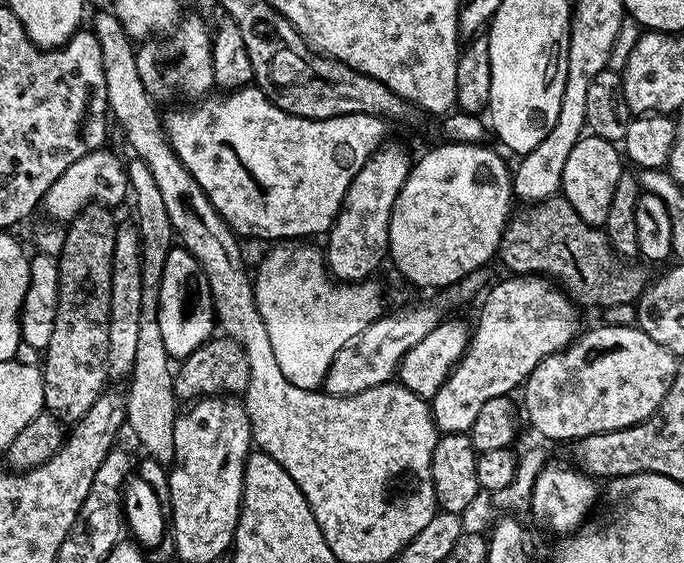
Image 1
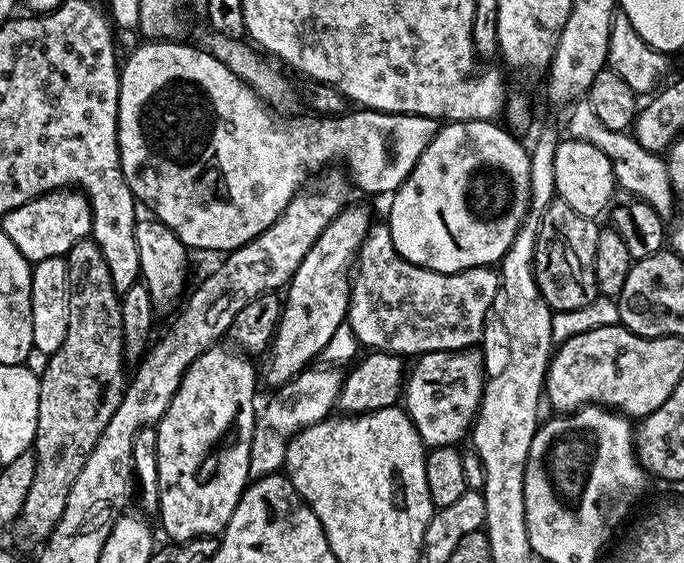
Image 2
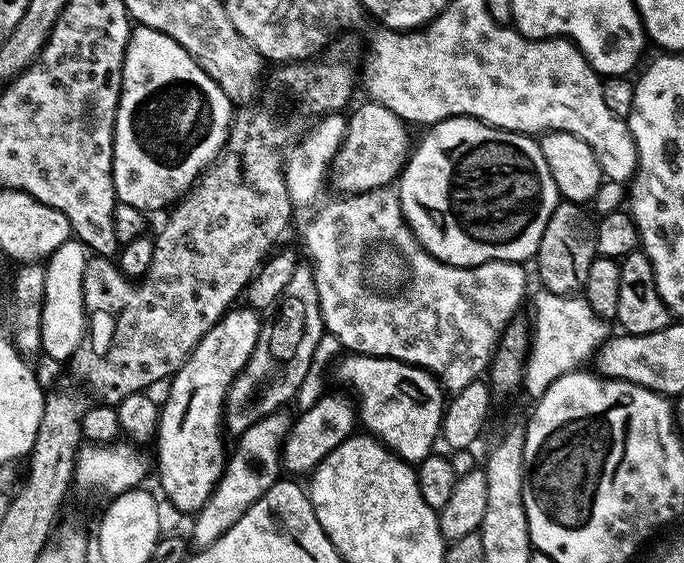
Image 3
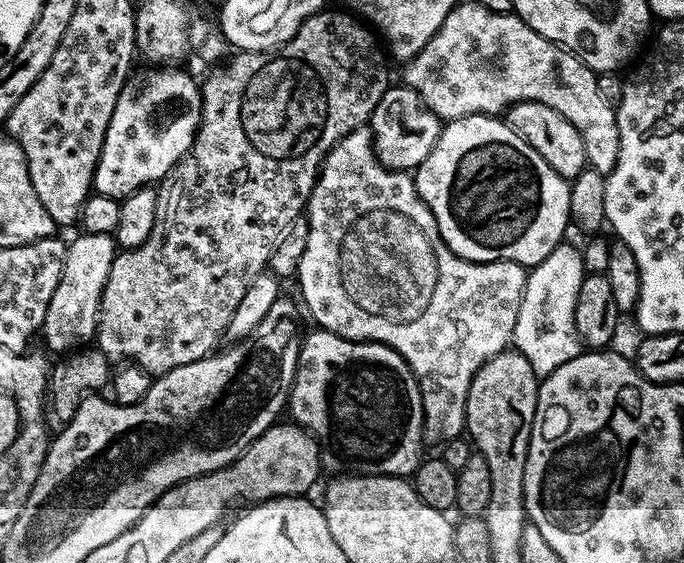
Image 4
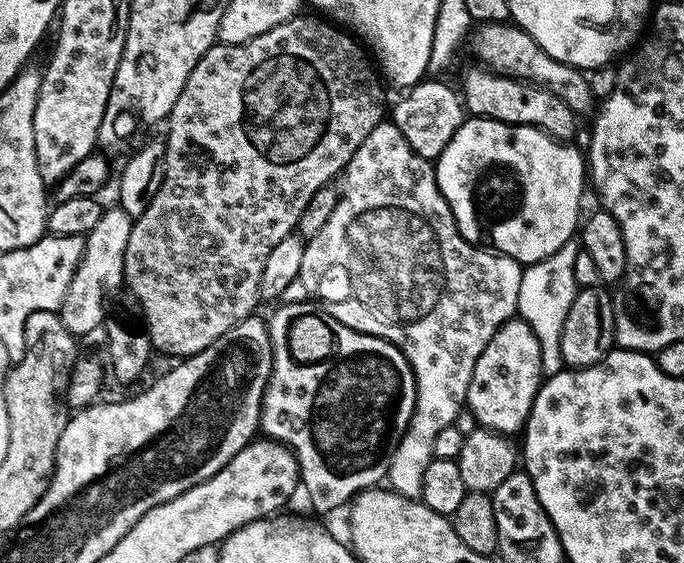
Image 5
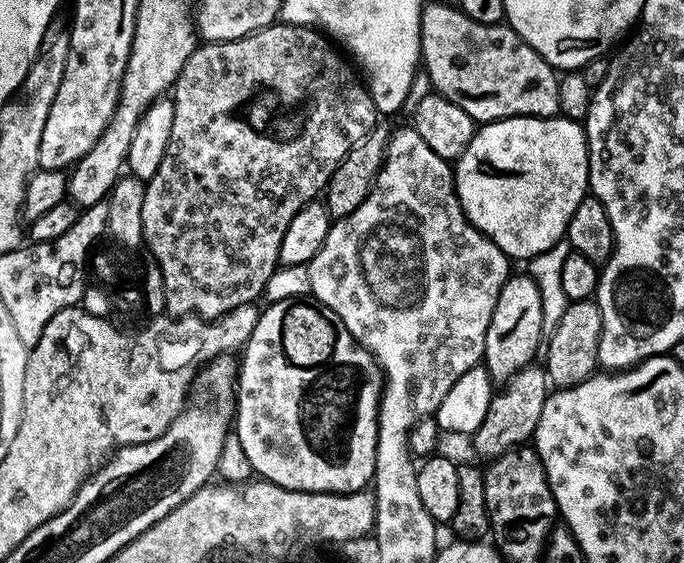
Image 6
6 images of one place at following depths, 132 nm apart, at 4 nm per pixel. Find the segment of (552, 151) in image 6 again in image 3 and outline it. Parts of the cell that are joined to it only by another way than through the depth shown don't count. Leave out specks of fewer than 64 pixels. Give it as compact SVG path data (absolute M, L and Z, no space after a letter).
M452 116L449 120L431 125L425 132L428 133L421 138L420 145L417 148L415 145L411 149L404 171L398 177L400 209L404 215L404 221L407 222L409 230L416 235L418 243L431 256L438 258L443 264L449 264L455 268L473 268L491 260L531 261L542 242L542 230L546 230L546 222L550 222L550 214L554 214L557 204L562 200L558 186L550 174L550 166L546 166L546 158L542 158L539 143L531 135L523 132L507 132L501 128L484 124L481 120L474 120L470 116Z

